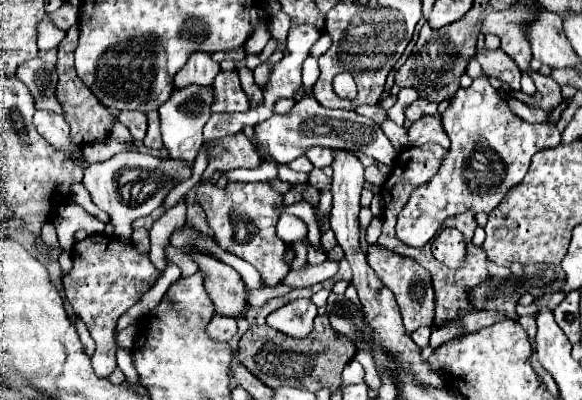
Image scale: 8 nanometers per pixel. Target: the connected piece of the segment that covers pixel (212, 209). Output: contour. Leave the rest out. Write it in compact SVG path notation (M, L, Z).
M204 180L196 186L196 200L204 208L208 224L214 230L214 240L218 242L220 248L250 262L260 272L262 282L266 286L276 286L282 282L282 278L290 272L288 264L284 262L288 246L276 236L276 222L280 218L280 210L286 206L282 192L278 192L270 182L228 182L224 188L218 188L214 182Z

